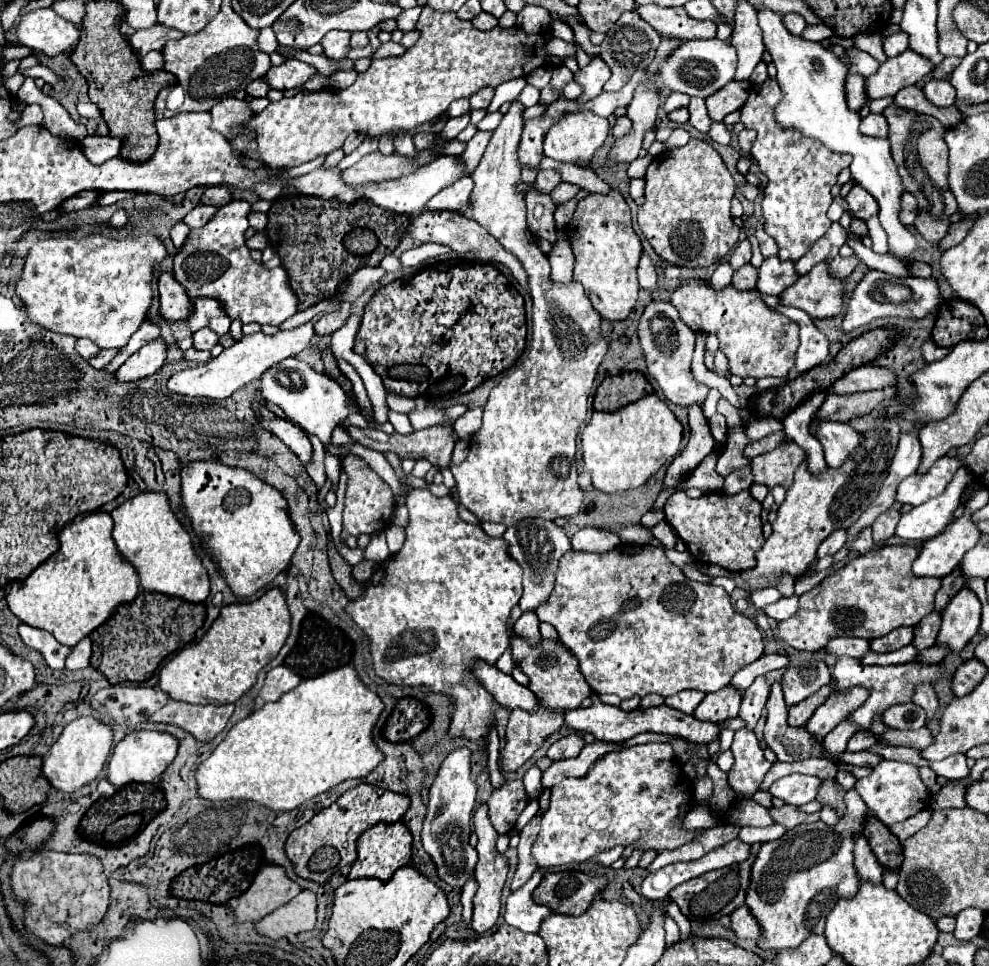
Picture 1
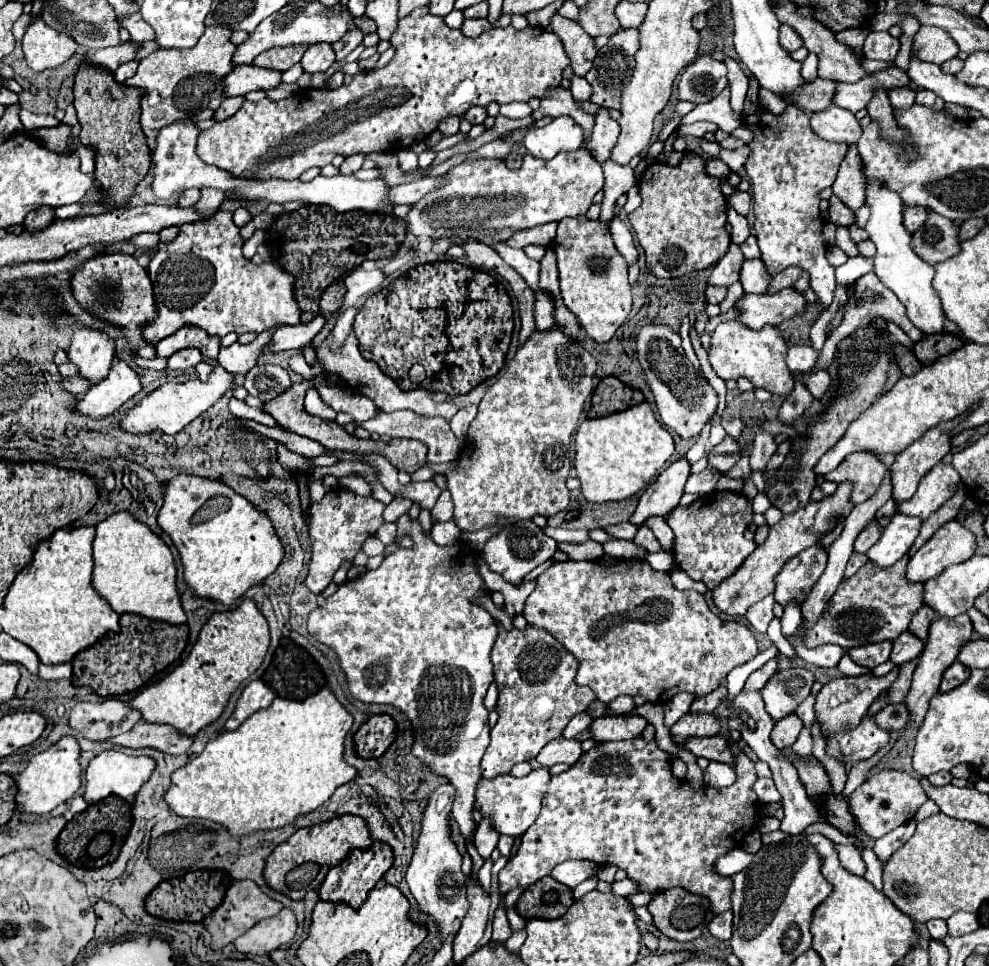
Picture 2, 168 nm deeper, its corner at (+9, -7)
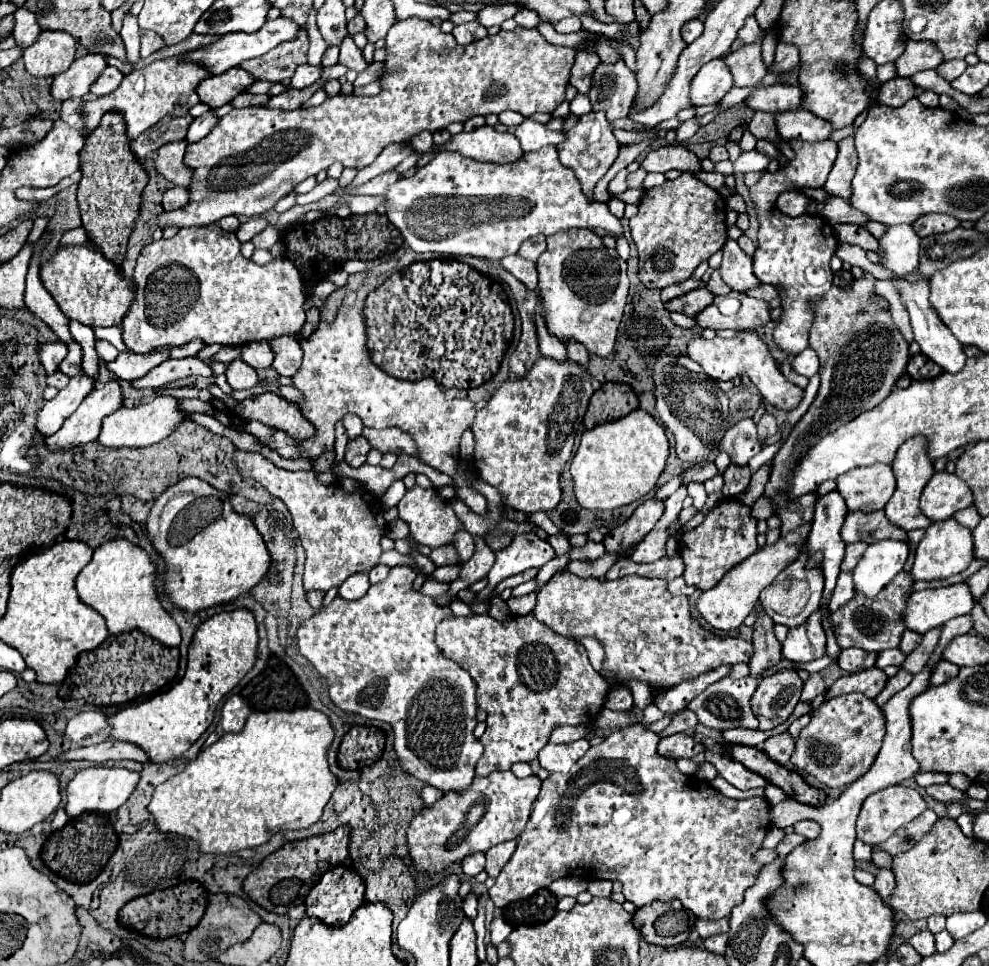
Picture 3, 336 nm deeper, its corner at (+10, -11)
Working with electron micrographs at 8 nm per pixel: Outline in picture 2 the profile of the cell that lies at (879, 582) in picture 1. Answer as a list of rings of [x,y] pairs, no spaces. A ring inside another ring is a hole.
[[[904,555],[900,561],[896,561],[892,567],[886,567],[878,571],[878,567],[870,567],[866,563],[858,575],[844,579],[840,587],[836,589],[834,597],[830,599],[824,619],[820,619],[810,631],[804,627],[798,627],[798,631],[790,637],[794,641],[798,635],[806,639],[808,647],[818,647],[824,643],[836,643],[842,649],[852,649],[868,643],[880,643],[880,641],[892,641],[900,633],[904,633],[910,625],[910,619],[914,613],[922,607],[922,585],[912,583],[906,579],[906,563],[908,555]]]

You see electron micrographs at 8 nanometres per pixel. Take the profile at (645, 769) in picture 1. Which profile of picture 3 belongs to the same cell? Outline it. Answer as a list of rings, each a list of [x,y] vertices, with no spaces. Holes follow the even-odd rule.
[[[629,725],[623,727],[619,731],[613,731],[609,737],[603,739],[603,743],[589,747],[587,755],[581,757],[571,771],[567,773],[551,773],[541,787],[541,793],[537,797],[537,801],[533,803],[531,809],[531,817],[529,823],[525,825],[525,831],[519,835],[519,843],[517,849],[513,853],[513,857],[507,861],[507,865],[501,869],[495,885],[489,889],[489,897],[493,899],[495,907],[503,909],[505,905],[519,901],[519,899],[527,899],[529,895],[533,895],[535,891],[549,887],[553,881],[561,879],[561,877],[583,877],[587,881],[593,879],[609,879],[609,881],[621,881],[623,883],[623,895],[627,901],[635,903],[635,907],[643,907],[651,901],[673,901],[679,899],[683,901],[683,905],[687,909],[691,909],[697,917],[701,919],[723,919],[731,915],[731,909],[739,903],[743,903],[743,893],[747,891],[747,887],[751,887],[755,883],[755,875],[759,873],[761,865],[753,861],[753,853],[757,849],[761,849],[761,841],[769,829],[769,803],[761,797],[753,797],[753,799],[745,799],[745,801],[737,801],[737,799],[729,799],[725,795],[721,795],[719,791],[715,791],[707,781],[699,781],[697,777],[687,777],[683,775],[673,759],[665,759],[663,755],[657,755],[657,743],[659,743],[659,735],[645,729],[643,725]]]

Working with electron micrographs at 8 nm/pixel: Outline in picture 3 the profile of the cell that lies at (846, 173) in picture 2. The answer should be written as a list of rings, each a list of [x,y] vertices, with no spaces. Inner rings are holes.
[[[847,137],[847,139],[839,141],[839,155],[837,155],[837,161],[835,161],[823,189],[829,191],[831,195],[837,195],[837,197],[849,201],[851,179],[855,175],[855,169],[857,169],[857,151],[853,145],[853,137]]]

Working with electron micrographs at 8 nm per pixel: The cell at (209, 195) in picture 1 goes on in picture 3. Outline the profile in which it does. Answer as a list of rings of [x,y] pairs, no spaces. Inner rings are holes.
[[[173,187],[173,189],[169,189],[169,191],[165,191],[165,195],[163,195],[163,209],[165,211],[175,211],[175,209],[181,209],[181,207],[185,207],[189,201],[189,191],[187,189],[183,189],[183,187]]]

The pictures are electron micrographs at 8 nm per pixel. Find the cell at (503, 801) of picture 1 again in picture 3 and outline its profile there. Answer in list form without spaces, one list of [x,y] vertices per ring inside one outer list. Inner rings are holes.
[[[477,851],[477,855],[469,855],[469,857],[465,857],[461,861],[461,865],[463,865],[463,873],[465,875],[475,877],[479,871],[485,869],[485,853],[479,853]]]

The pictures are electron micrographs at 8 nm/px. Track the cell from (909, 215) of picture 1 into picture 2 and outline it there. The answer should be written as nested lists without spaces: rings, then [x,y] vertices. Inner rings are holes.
[[[906,207],[904,209],[904,223],[910,233],[918,231],[926,223],[926,219],[928,219],[928,211],[922,207]]]

